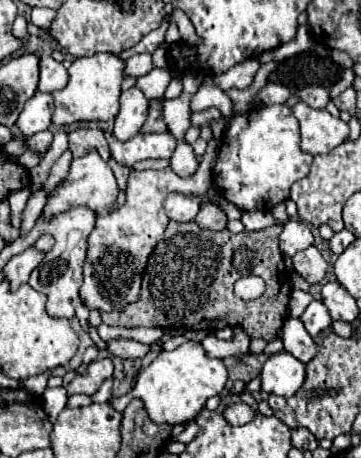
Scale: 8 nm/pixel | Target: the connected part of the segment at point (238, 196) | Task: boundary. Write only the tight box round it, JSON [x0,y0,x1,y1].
[191,75,313,211]

